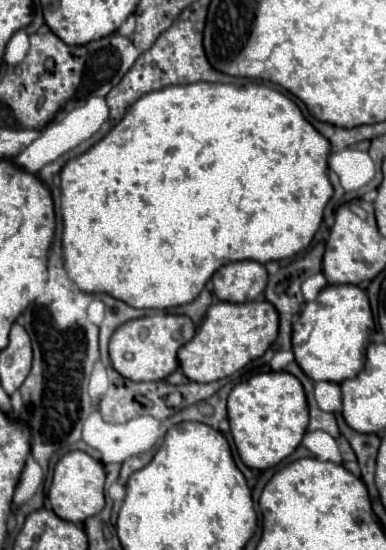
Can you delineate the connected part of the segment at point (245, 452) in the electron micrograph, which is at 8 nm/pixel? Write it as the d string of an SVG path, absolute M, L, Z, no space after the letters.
M261 372L237 384L229 392L227 410L239 458L245 466L259 470L273 468L287 458L299 446L309 424L305 390L289 372Z

